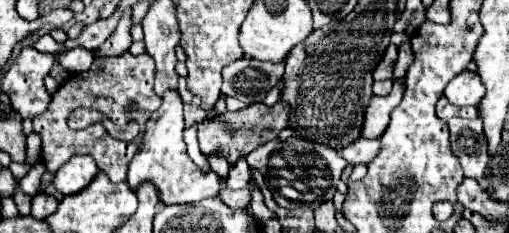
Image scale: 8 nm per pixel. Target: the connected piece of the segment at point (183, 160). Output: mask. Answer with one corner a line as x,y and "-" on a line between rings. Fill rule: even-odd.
166,91
162,97
162,105
152,113
146,123
146,131
142,137
142,145
128,167
126,181
130,189
136,191
140,183
152,183
158,191
158,197
164,205
178,205
178,203
198,203
208,197
218,197
220,193
220,179
214,171
206,175
192,163
186,153
186,143
182,141
184,131
184,117
182,117
182,99
176,91

